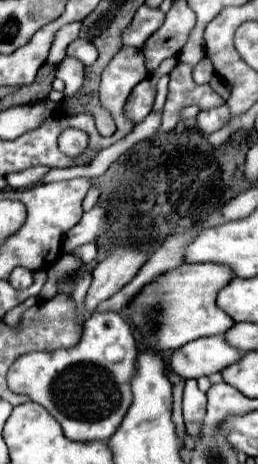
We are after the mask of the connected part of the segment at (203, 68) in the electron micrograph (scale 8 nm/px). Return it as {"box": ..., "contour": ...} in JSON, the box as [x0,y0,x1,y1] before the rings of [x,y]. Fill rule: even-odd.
{"box":[194,58,212,84],"contour":[[[202,58],[200,64],[194,66],[194,82],[196,84],[208,84],[212,80],[212,64],[208,64],[208,58]]]}

